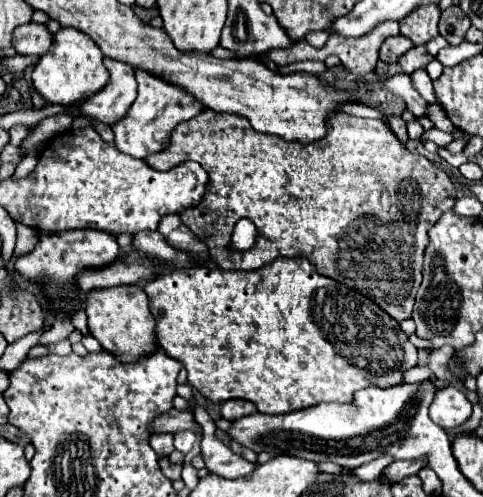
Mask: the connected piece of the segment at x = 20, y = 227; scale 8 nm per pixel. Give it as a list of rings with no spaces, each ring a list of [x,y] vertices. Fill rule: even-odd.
[[[17,222],[16,228],[17,240],[13,255],[8,262],[8,271],[13,270],[17,257],[21,254],[30,253],[37,244],[37,241],[39,240],[36,231],[34,229],[31,229],[31,227],[27,227],[22,223]]]

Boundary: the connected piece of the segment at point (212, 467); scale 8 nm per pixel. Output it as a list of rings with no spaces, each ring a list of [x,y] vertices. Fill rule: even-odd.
[[[195,407],[195,421],[203,429],[201,439],[201,457],[205,461],[205,469],[225,479],[237,479],[241,475],[249,475],[255,471],[255,465],[245,461],[241,455],[235,455],[223,441],[215,437],[215,425],[209,413],[203,407]]]

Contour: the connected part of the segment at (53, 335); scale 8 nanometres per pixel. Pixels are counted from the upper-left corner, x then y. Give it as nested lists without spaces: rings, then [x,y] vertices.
[[[55,319],[55,321],[53,321],[53,327],[39,337],[39,345],[59,343],[59,341],[67,339],[67,337],[73,333],[73,329],[75,329],[75,327],[71,325],[69,319]]]

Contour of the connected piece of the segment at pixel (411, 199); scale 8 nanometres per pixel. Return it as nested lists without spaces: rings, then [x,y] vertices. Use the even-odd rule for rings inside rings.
[[[211,109],[201,111],[201,115],[197,115],[195,119],[189,119],[185,123],[179,123],[171,135],[171,143],[165,151],[159,151],[157,155],[151,155],[151,159],[147,159],[147,163],[151,167],[155,167],[157,171],[169,171],[175,165],[181,165],[185,161],[197,161],[207,173],[209,173],[209,187],[205,193],[205,199],[185,211],[181,215],[181,221],[195,233],[197,239],[201,239],[207,247],[209,247],[209,255],[211,261],[221,267],[221,269],[231,269],[231,271],[257,271],[263,265],[273,263],[277,257],[287,257],[287,251],[297,251],[297,255],[307,257],[315,267],[319,275],[337,279],[339,283],[357,283],[357,291],[369,299],[373,299],[383,311],[387,311],[393,319],[403,321],[411,317],[413,311],[413,303],[415,303],[415,295],[417,289],[421,285],[421,271],[423,271],[423,253],[429,245],[429,235],[427,231],[431,229],[431,221],[433,225],[437,223],[437,219],[441,217],[443,211],[451,209],[457,201],[457,191],[453,181],[449,179],[449,175],[445,171],[441,171],[439,167],[435,167],[427,157],[419,155],[419,153],[411,153],[407,147],[403,147],[399,143],[399,139],[393,135],[393,131],[389,129],[387,123],[383,123],[381,119],[361,119],[361,117],[353,117],[347,113],[335,113],[329,123],[327,123],[327,137],[317,141],[317,143],[309,143],[309,145],[301,145],[301,143],[287,143],[285,139],[277,137],[277,135],[267,135],[267,133],[257,133],[251,123],[241,117],[241,115],[231,115],[231,113],[215,113]],[[239,219],[249,219],[255,223],[257,227],[257,239],[255,245],[247,251],[231,251],[231,231],[235,227],[235,223]]]

